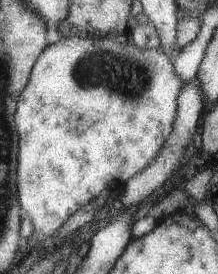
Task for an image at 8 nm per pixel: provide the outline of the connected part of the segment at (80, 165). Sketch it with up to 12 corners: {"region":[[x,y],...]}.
{"region":[[64,37],[20,97],[19,203],[50,243],[159,159],[185,81]]}

